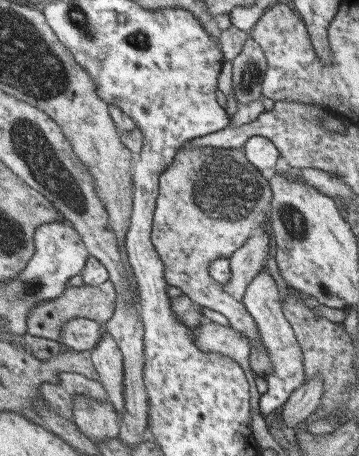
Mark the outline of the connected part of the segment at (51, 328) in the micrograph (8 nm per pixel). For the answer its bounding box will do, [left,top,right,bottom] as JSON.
[26,280,116,342]

